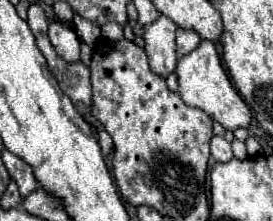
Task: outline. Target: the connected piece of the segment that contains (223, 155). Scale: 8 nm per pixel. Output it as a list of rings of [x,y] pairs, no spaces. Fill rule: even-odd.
[[[213,136],[213,138],[211,138],[211,156],[213,156],[217,162],[229,162],[229,160],[233,158],[231,144],[229,144],[223,136]]]

